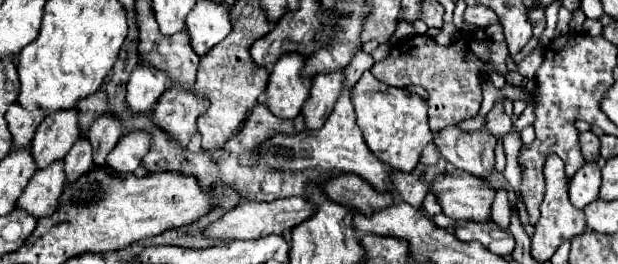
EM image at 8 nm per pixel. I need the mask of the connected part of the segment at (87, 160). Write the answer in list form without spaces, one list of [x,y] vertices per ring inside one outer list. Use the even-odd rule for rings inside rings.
[[[79,138],[75,142],[75,146],[69,150],[69,154],[63,158],[63,162],[65,162],[67,184],[79,180],[79,176],[83,176],[87,170],[91,170],[91,166],[93,166],[91,144],[87,142],[87,138]]]

